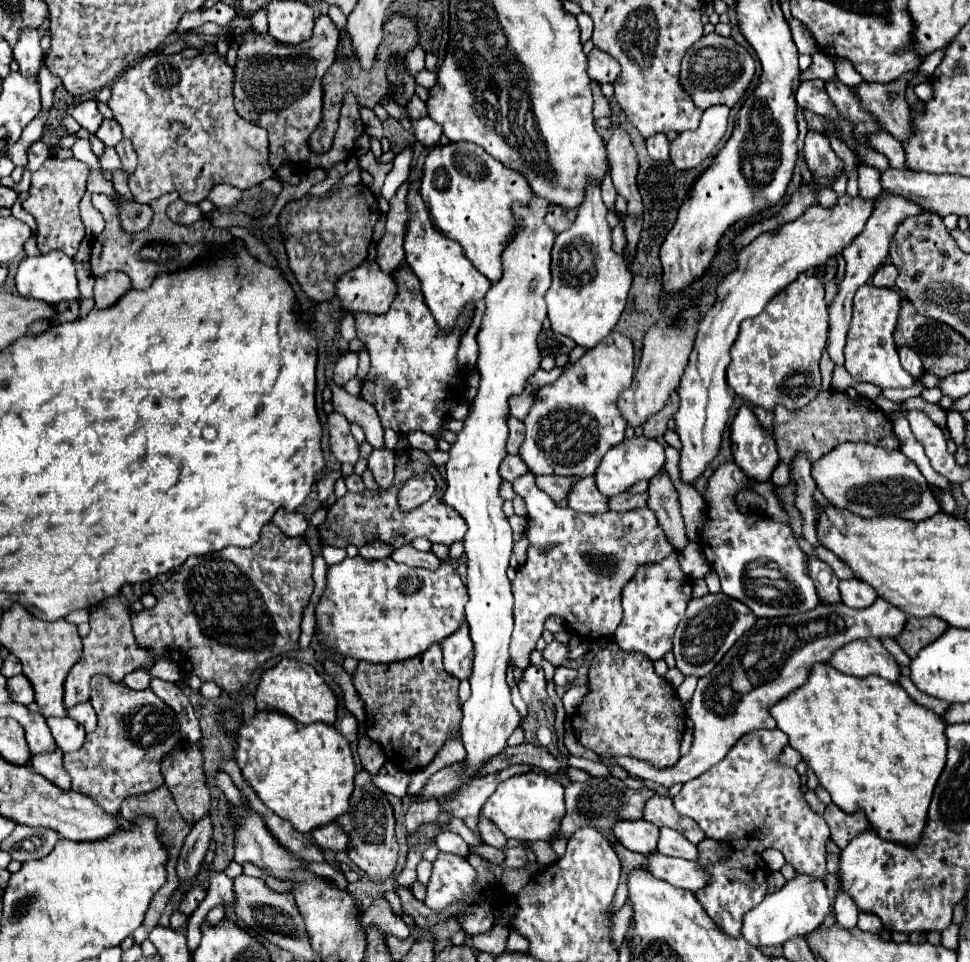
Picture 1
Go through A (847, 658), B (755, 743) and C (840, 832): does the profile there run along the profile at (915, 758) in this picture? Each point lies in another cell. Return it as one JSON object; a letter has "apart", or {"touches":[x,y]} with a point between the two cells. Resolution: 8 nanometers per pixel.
{"A":{"touches":[859,677]},"B":{"touches":[783,732]},"C":{"touches":[853,811]}}

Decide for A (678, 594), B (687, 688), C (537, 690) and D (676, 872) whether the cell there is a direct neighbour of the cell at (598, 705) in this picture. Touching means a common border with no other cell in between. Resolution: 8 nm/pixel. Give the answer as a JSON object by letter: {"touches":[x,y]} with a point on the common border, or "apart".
{"A":{"touches":[631,651]},"B":{"touches":[678,696]},"C":"apart","D":"apart"}

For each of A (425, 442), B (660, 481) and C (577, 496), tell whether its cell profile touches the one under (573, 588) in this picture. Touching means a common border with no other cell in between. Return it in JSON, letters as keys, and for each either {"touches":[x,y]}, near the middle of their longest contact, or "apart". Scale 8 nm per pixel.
{"A":"apart","B":{"touches":[661,527]},"C":{"touches":[586,512]}}

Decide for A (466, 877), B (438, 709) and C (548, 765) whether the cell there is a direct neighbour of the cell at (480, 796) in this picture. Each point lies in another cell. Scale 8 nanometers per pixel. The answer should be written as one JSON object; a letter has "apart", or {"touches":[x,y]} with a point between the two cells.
{"A":"apart","B":"apart","C":{"touches":[505,769]}}

